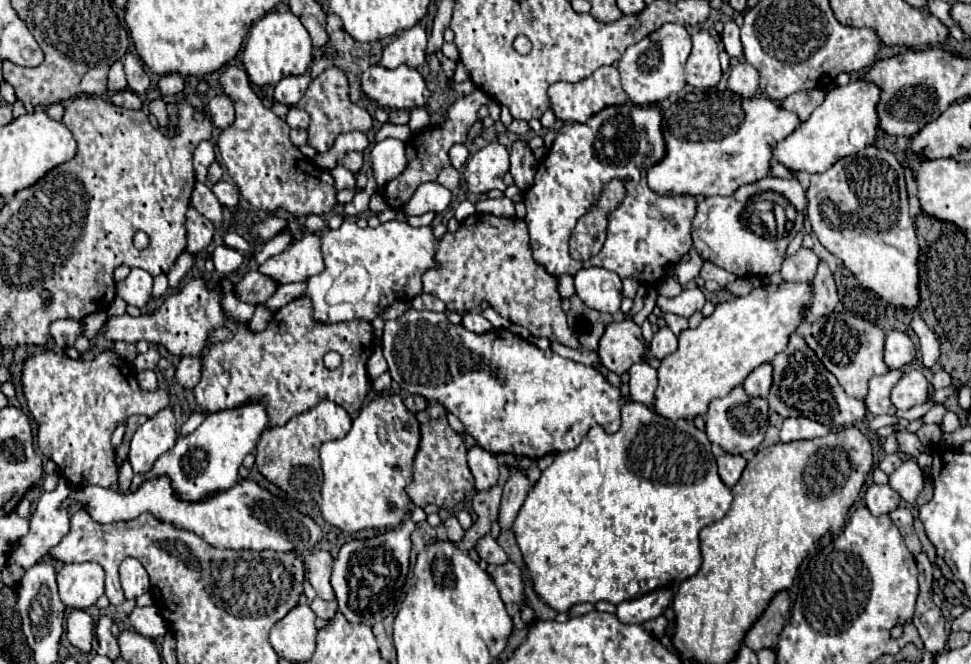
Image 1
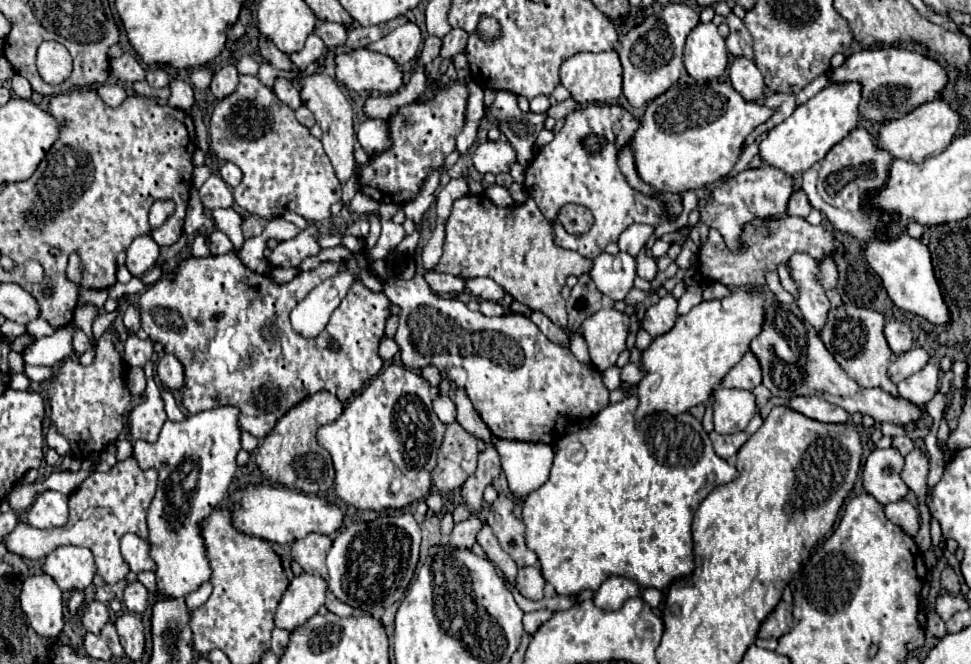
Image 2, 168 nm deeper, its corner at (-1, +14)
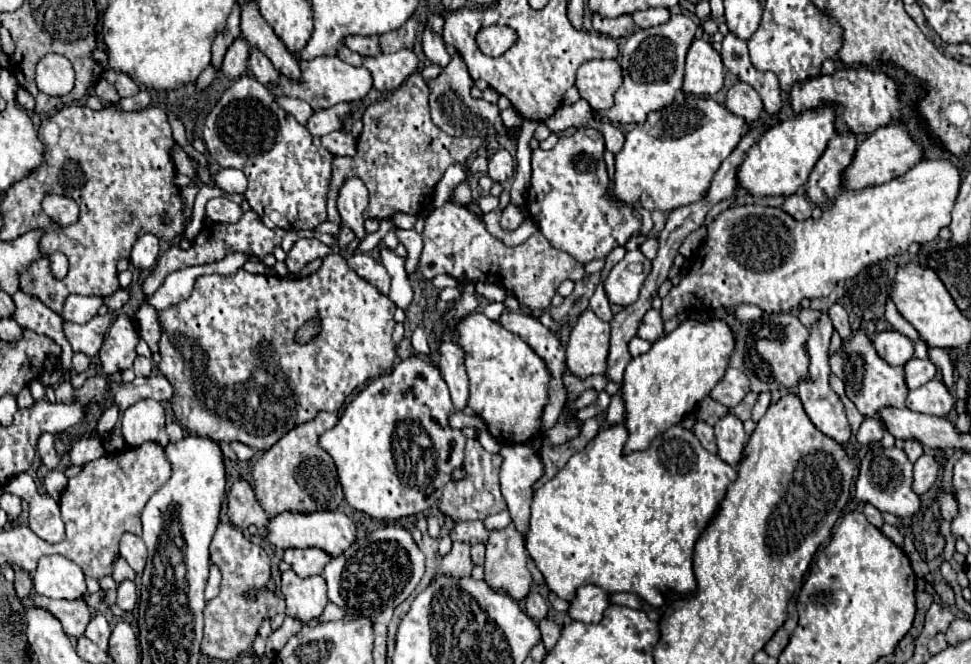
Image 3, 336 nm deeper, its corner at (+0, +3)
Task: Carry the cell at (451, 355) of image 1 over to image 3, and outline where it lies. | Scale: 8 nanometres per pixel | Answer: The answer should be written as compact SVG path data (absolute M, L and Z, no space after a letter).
M473 313L465 317L455 329L455 341L465 351L465 371L469 377L469 407L485 421L489 433L501 445L519 445L541 435L541 415L549 401L551 373L547 363L515 333L507 331L499 323L487 319L483 313Z

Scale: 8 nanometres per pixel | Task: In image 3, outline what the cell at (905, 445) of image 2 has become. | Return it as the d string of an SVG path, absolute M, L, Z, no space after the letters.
M905 441L903 451L905 451L905 455L907 455L907 459L911 463L915 463L923 455L923 449L921 449L921 443L919 441Z

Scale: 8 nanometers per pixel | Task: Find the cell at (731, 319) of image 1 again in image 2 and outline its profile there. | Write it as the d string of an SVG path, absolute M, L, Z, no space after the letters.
M744 288L734 290L732 296L722 300L704 300L688 314L678 316L674 328L662 336L656 336L640 356L644 376L636 384L640 400L636 422L640 424L642 418L652 412L668 412L678 416L692 406L704 404L720 386L726 372L750 350L750 342L760 334L762 322L764 294Z

